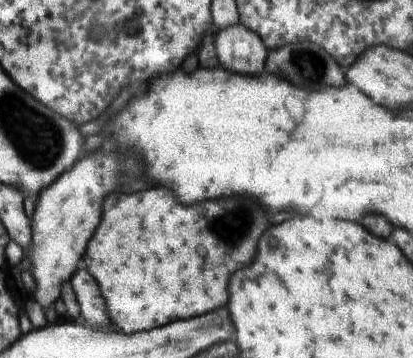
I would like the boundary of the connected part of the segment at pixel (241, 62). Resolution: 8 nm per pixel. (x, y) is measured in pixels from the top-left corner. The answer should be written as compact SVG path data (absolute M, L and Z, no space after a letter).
M239 22L217 30L216 32L216 53L223 68L233 72L245 74L245 76L267 76L263 72L268 51L260 36L249 30L243 23Z

